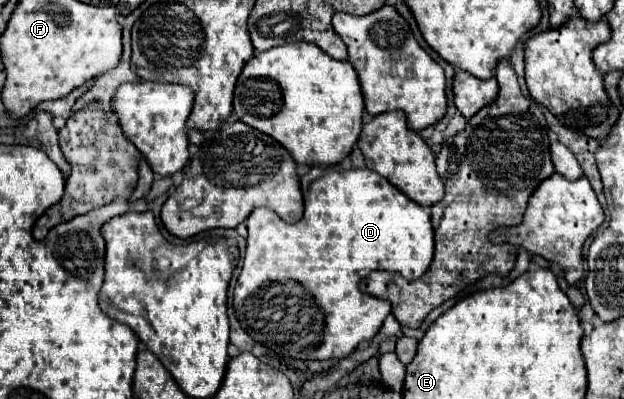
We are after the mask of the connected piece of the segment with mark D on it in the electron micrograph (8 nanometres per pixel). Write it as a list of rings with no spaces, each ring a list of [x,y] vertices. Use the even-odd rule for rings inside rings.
[[[314,166],[302,176],[302,192],[306,210],[304,218],[296,224],[286,224],[268,208],[256,208],[248,216],[248,246],[234,288],[234,312],[240,326],[256,342],[280,356],[300,360],[346,358],[362,340],[374,338],[384,318],[390,314],[390,304],[360,292],[358,282],[372,270],[398,272],[406,280],[418,280],[428,270],[434,254],[430,208],[414,204],[386,178],[368,168],[332,170]],[[284,280],[296,280],[312,298],[290,298],[292,292],[284,292]],[[284,300],[290,302],[288,308],[284,308]]]

